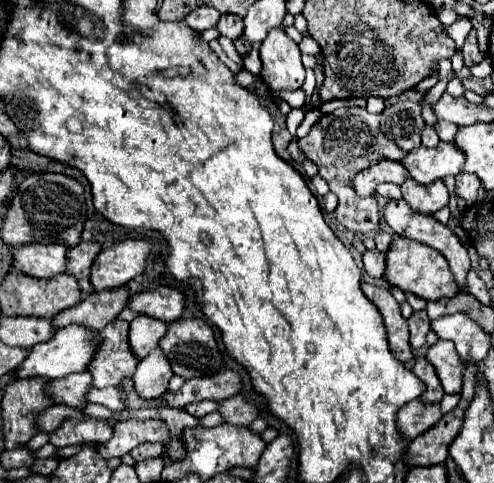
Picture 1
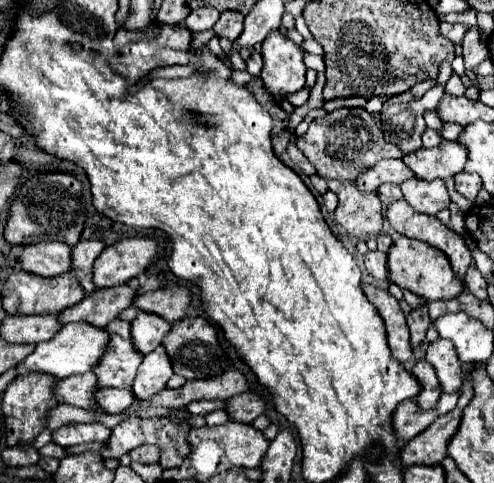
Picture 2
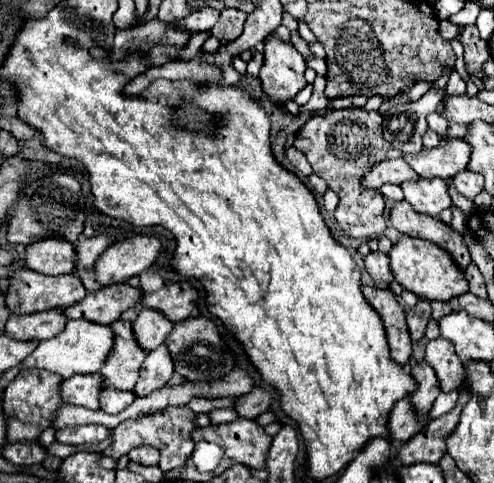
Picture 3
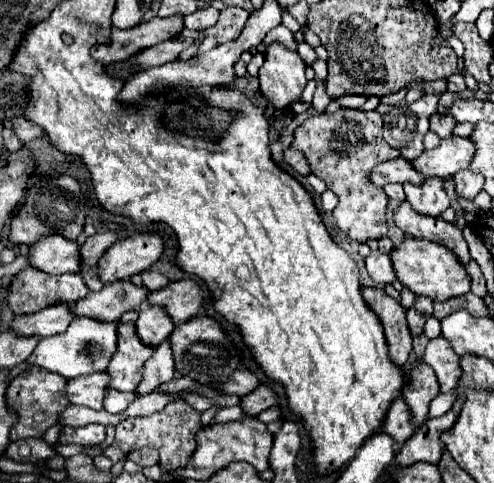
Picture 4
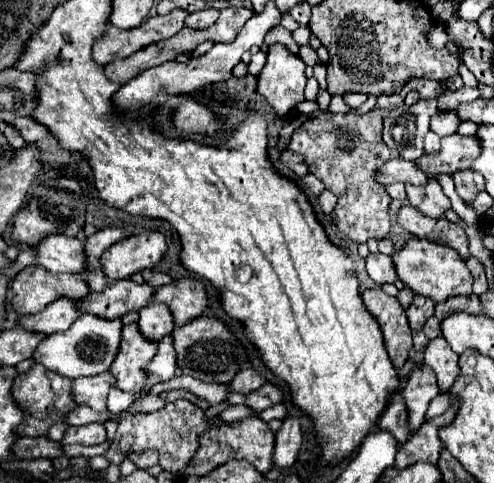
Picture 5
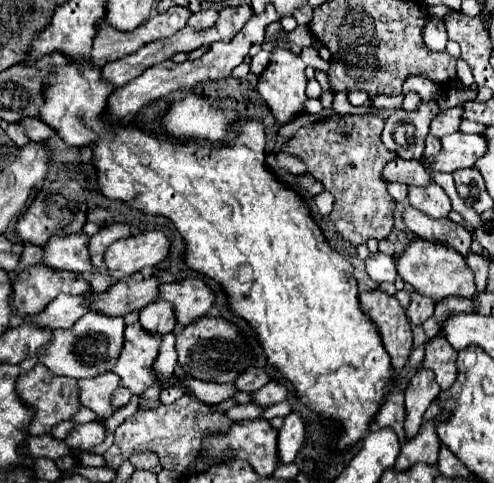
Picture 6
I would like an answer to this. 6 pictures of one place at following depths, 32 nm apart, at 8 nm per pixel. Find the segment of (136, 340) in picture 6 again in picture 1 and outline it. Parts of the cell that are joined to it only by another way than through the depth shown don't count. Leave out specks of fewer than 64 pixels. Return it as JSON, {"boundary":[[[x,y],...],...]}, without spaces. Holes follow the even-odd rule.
{"boundary":[[[114,320],[98,336],[100,348],[96,348],[92,364],[88,364],[92,388],[118,386],[124,376],[134,376],[138,364],[128,346],[128,322]]]}

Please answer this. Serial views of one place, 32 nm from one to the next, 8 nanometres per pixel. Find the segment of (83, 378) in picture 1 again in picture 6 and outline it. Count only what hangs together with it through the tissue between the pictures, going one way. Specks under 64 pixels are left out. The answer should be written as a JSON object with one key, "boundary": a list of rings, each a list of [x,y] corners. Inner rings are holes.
{"boundary":[[[112,372],[100,374],[96,378],[88,380],[78,380],[78,390],[80,390],[80,404],[88,406],[102,418],[110,418],[114,414],[110,406],[110,396],[112,390],[116,390],[120,384],[120,378]]]}

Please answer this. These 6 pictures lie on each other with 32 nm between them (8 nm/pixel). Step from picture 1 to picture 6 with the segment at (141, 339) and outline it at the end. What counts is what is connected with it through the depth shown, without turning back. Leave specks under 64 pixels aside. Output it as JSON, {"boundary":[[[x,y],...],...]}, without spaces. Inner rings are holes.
{"boundary":[[[154,300],[152,304],[144,306],[140,310],[140,326],[150,334],[158,334],[158,336],[172,332],[176,326],[172,304],[164,300]]]}

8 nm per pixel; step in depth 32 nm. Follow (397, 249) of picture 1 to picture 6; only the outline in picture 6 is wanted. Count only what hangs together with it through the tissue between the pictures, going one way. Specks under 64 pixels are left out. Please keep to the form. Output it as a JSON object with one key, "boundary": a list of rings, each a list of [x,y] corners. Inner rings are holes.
{"boundary":[[[412,240],[402,256],[396,258],[398,276],[408,282],[416,292],[430,296],[434,302],[440,302],[448,296],[464,296],[472,298],[476,294],[474,288],[474,274],[466,268],[466,260],[452,248],[428,240]]]}

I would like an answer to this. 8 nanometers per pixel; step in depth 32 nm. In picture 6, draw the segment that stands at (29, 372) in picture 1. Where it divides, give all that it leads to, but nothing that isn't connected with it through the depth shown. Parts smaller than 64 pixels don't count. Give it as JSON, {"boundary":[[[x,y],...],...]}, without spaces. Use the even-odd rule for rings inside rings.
{"boundary":[[[86,312],[72,328],[52,334],[52,340],[40,348],[38,360],[56,376],[70,378],[94,378],[110,372],[116,364],[124,342],[124,318],[102,316],[98,312]]]}

